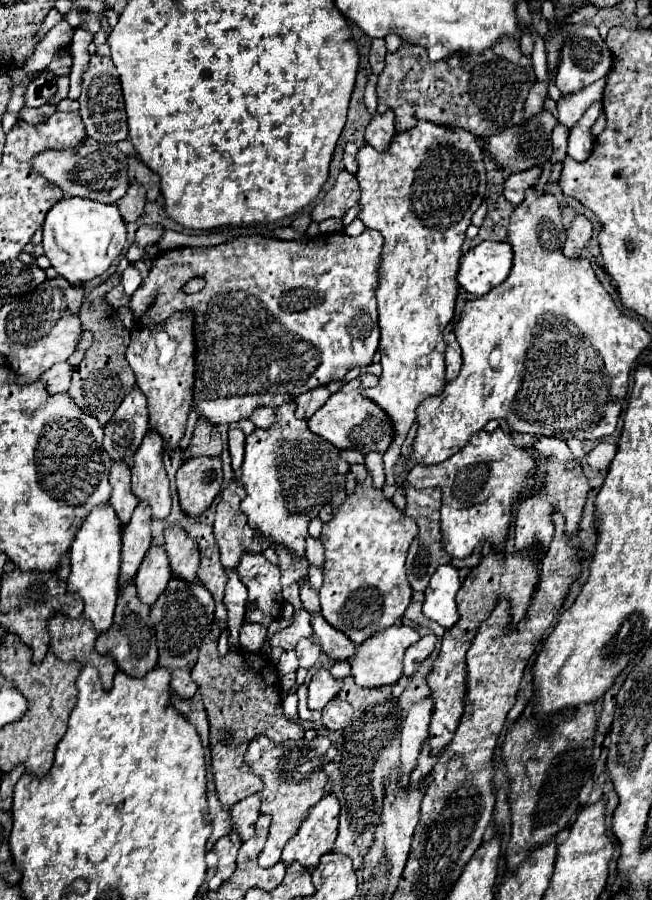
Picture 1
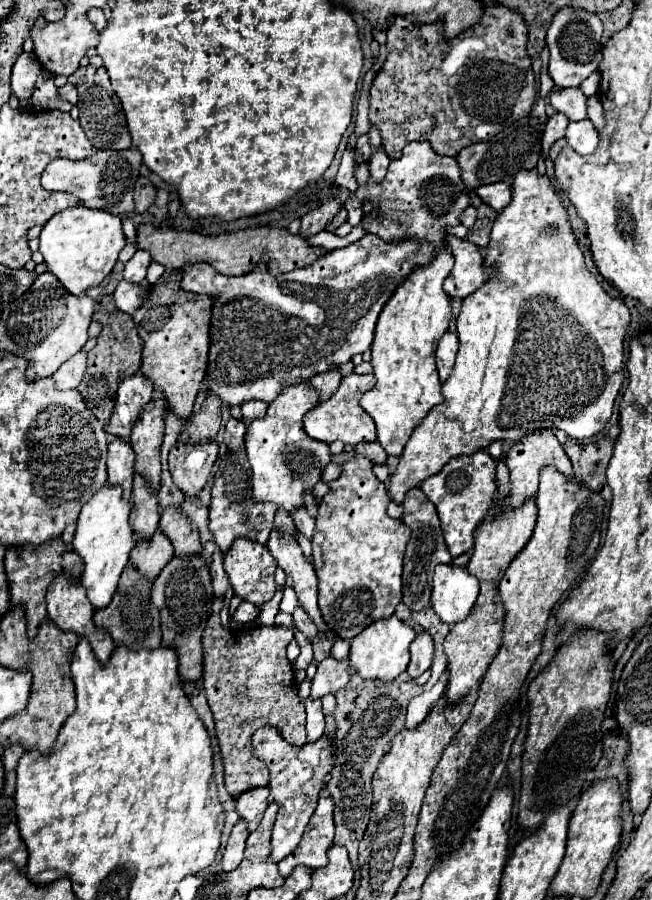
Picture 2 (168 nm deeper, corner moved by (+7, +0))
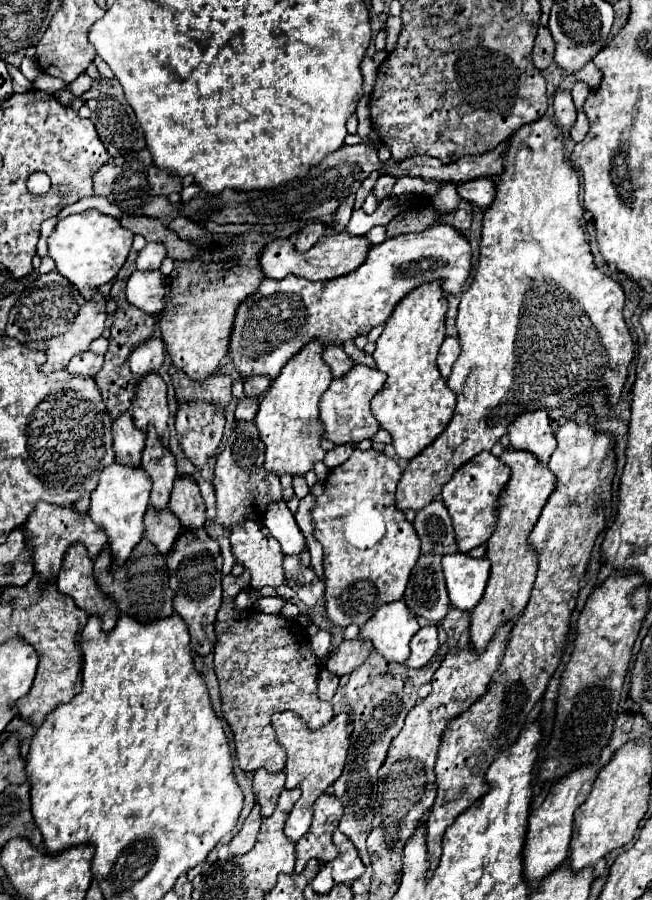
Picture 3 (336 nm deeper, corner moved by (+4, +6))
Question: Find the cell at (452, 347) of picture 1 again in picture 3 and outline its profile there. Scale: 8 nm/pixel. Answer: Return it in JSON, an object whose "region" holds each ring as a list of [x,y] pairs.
{"region":[[[447,336],[439,348],[439,354],[437,354],[437,366],[439,366],[439,372],[441,376],[447,380],[447,376],[451,374],[451,368],[457,360],[461,352],[461,342],[457,336]]]}

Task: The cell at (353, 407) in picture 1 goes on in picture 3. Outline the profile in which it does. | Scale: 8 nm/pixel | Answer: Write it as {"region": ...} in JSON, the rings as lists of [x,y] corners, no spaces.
{"region":[[[355,364],[343,378],[337,378],[331,382],[331,386],[325,390],[321,404],[319,404],[319,420],[323,424],[323,438],[331,440],[333,444],[357,444],[365,438],[373,438],[379,430],[379,422],[369,410],[369,402],[375,392],[385,384],[385,374],[381,370],[367,368],[363,364]]]}

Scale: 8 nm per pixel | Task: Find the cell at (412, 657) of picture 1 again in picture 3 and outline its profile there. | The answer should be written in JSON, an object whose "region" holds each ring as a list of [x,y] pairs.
{"region":[[[437,626],[421,628],[411,640],[411,656],[407,658],[409,668],[423,668],[437,652]]]}

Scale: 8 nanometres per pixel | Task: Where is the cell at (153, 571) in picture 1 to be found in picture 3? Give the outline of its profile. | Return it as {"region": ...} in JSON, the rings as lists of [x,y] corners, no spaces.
{"region":[[[149,508],[143,524],[145,524],[145,538],[151,544],[155,544],[159,554],[165,556],[171,550],[171,546],[175,544],[175,540],[179,538],[179,530],[181,530],[179,520],[169,510],[157,512]]]}

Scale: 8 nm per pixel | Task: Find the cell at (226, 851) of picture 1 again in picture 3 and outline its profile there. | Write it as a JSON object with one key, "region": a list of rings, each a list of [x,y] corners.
{"region":[[[255,804],[253,810],[251,810],[251,814],[245,818],[241,830],[237,832],[237,836],[229,842],[231,854],[235,854],[235,856],[247,854],[247,852],[253,848],[253,844],[255,844],[259,826],[261,826],[261,814],[259,814],[259,806]]]}

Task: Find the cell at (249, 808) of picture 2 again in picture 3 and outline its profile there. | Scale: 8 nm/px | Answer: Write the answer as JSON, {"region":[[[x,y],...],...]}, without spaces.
{"region":[[[263,768],[255,772],[255,776],[253,776],[253,794],[255,794],[255,802],[261,806],[261,816],[263,818],[273,814],[277,798],[283,790],[283,784],[285,784],[283,772],[269,774],[269,772],[263,772]]]}

